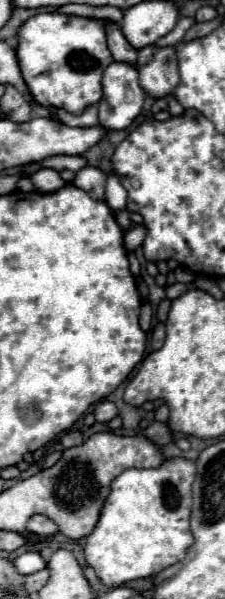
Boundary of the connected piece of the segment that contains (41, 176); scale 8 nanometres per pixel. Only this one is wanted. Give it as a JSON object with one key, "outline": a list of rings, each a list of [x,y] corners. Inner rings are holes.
{"outline":[[[39,169],[33,175],[29,175],[29,179],[33,181],[33,185],[39,193],[53,193],[53,191],[67,185],[55,169]]]}

